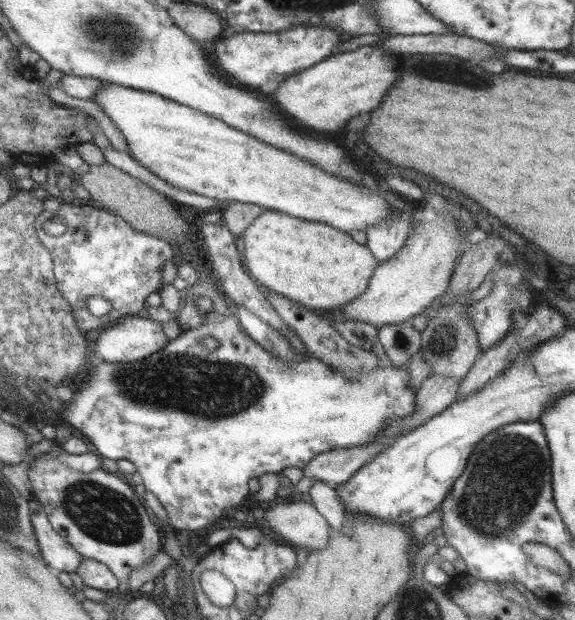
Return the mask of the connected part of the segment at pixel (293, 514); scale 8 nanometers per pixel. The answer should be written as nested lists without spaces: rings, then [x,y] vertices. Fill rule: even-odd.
[[[281,498],[265,511],[269,527],[279,534],[285,543],[300,553],[309,548],[323,548],[329,539],[327,522],[313,508],[303,502],[288,502]]]

